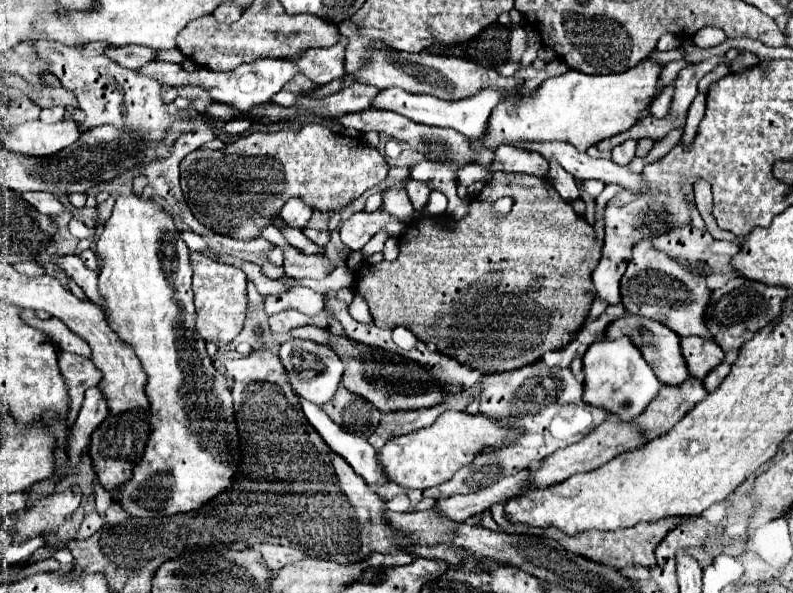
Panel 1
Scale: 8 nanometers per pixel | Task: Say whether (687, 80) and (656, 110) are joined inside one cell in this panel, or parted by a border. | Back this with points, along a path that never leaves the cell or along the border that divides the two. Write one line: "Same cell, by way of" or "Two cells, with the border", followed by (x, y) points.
Two cells, with the border (666, 117), (666, 115), (669, 113), (671, 100), (674, 94), (674, 88), (672, 85)

